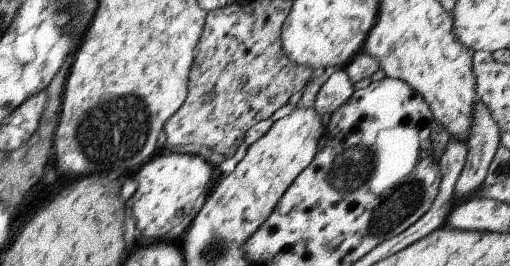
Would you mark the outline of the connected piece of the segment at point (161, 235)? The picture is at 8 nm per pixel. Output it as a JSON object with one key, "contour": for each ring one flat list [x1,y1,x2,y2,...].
{"contour":[[188,152,153,155,135,175,138,186,130,198,130,228,138,228,144,238,158,241,172,238,176,232,188,227,202,200,209,193,212,170,213,166,208,159,200,155]]}

